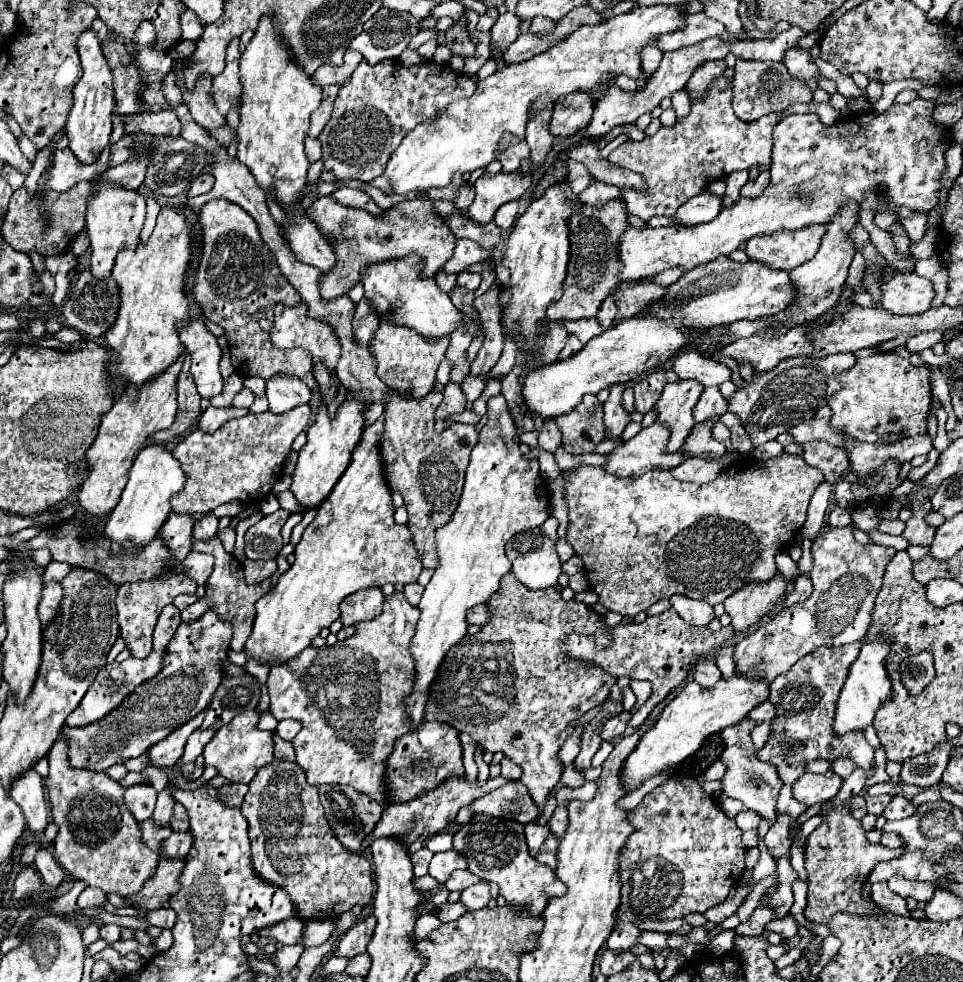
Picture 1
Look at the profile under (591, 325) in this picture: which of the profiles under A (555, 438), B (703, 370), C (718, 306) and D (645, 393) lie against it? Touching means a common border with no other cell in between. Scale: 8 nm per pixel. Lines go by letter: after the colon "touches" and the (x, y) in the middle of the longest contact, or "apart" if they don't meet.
A: apart
B: apart
C: touches (594, 337)
D: apart

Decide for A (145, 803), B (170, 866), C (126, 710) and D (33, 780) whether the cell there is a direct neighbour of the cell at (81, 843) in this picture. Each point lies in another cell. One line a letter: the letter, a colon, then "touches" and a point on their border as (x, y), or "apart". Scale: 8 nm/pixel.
A: touches (128, 808)
B: touches (147, 879)
C: touches (69, 758)
D: touches (46, 799)

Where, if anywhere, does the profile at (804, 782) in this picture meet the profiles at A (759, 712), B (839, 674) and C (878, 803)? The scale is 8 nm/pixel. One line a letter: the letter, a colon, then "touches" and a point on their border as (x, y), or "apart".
A: apart
B: touches (793, 791)
C: apart

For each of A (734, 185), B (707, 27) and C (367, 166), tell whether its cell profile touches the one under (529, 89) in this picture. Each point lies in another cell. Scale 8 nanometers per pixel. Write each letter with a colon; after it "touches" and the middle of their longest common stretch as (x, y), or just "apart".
A: apart
B: touches (672, 32)
C: touches (425, 123)

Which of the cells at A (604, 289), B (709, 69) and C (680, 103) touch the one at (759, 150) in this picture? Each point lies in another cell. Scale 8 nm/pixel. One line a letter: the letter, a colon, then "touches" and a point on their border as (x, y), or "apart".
A: touches (625, 205)
B: touches (706, 88)
C: touches (689, 110)

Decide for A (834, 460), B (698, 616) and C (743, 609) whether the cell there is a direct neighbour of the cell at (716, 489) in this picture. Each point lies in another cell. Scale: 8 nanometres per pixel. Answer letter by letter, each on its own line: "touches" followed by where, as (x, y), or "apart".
A: touches (813, 466)
B: touches (690, 598)
C: touches (748, 584)

